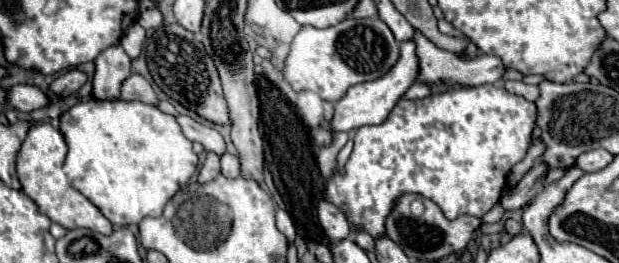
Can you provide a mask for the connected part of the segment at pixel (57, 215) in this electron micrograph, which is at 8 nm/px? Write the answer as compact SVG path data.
M35 123L29 129L17 157L17 177L21 189L37 203L37 209L43 215L47 215L53 223L59 223L65 229L85 227L99 231L101 235L111 235L113 231L111 221L103 217L103 213L87 197L83 197L77 189L73 189L71 183L67 181L63 173L65 155L67 155L67 145L61 131L55 129L51 123Z

